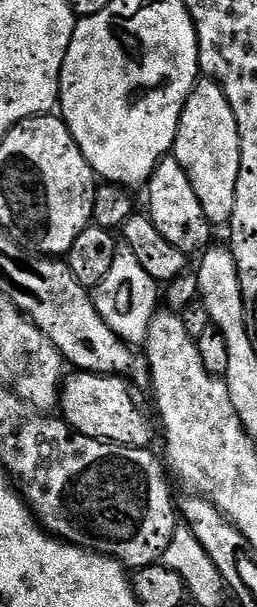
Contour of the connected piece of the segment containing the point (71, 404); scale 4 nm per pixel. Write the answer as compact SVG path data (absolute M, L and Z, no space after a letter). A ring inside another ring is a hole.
M77 370L69 374L62 384L59 410L73 431L91 439L103 439L123 447L151 448L152 423L136 404L137 392L127 378L119 375L96 375L92 371ZM76 374L76 375L72 375Z

